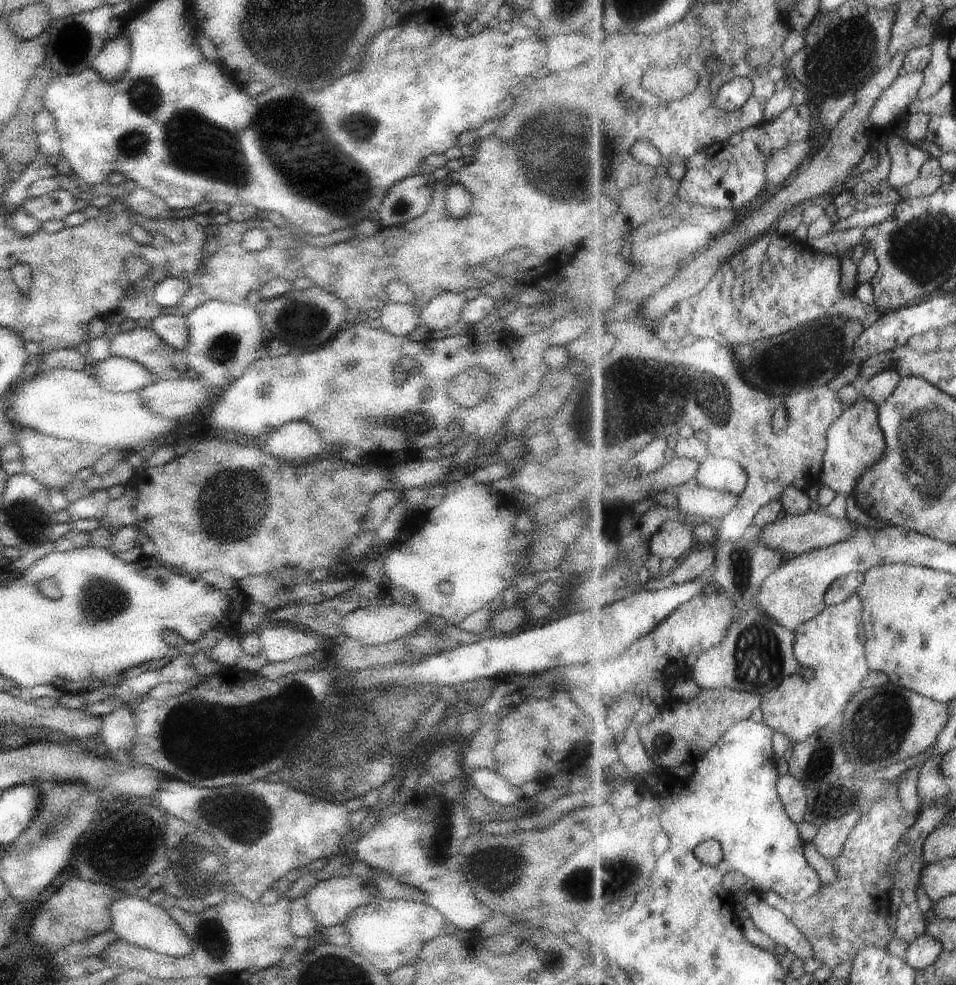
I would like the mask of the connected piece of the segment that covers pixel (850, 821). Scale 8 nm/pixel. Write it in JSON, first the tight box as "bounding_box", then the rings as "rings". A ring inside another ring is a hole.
{"bounding_box":[813,808,863,860],"rings":[[[856,808],[819,827],[817,835],[813,839],[819,852],[829,860],[838,858],[844,852],[850,834],[860,824],[863,816],[862,810]]]}

